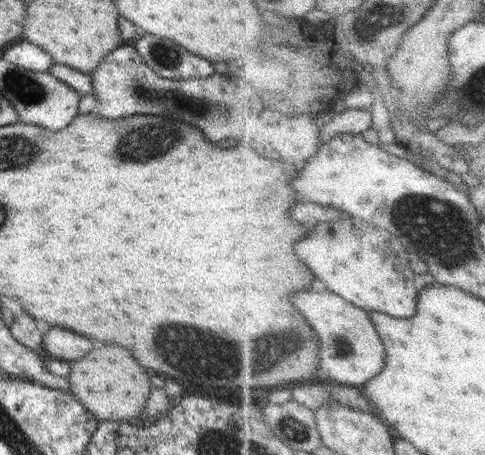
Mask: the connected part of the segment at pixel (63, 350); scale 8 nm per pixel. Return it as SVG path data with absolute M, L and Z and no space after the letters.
M60 330L48 332L42 342L42 350L45 356L70 362L82 360L92 348L94 348L92 340L78 336L74 332L68 332L68 336L66 336Z

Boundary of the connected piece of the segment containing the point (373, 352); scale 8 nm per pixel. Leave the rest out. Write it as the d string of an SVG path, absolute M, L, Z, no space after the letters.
M311 288L308 292L298 292L294 304L306 315L310 325L322 339L322 370L330 375L330 383L342 386L367 385L370 380L384 372L388 364L386 344L382 341L370 311L356 306L350 299L328 288L326 292L316 292Z

